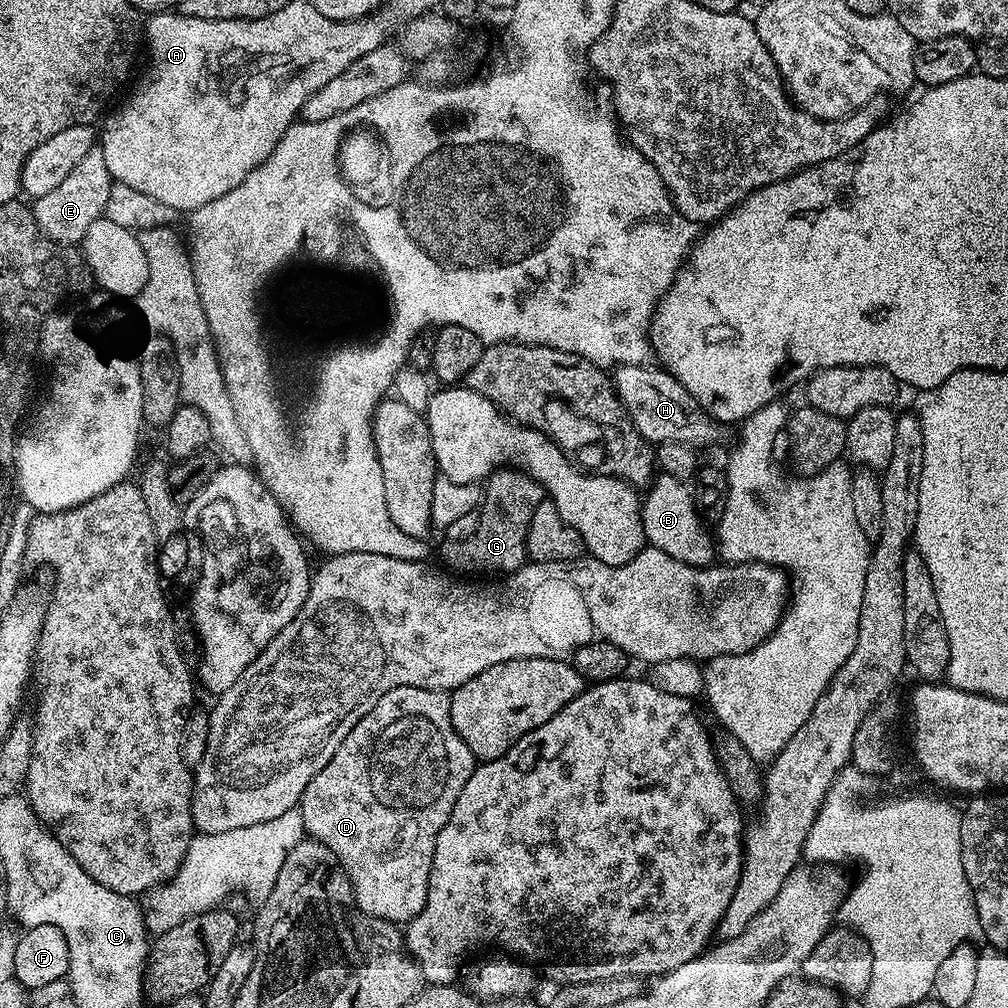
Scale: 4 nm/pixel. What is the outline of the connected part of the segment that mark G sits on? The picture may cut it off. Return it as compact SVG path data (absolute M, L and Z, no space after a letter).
M515 466L497 468L483 481L474 534L470 538L443 541L440 548L443 567L453 568L448 569L453 573L465 572L468 578L504 578L510 572L517 572L528 560L530 518L534 518L534 510L545 499L543 487L528 473Z

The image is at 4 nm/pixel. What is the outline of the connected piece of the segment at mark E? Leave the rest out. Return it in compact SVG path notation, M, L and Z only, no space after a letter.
M99 146L92 148L56 189L50 190L50 194L35 197L31 209L37 226L45 236L59 244L79 245L94 221L104 216L113 183L110 170L106 170L106 158L102 158L102 150Z

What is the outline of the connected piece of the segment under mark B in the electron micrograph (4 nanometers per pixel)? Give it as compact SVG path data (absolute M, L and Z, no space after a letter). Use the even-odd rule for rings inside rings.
M660 472L643 497L640 522L644 527L645 541L651 547L670 554L670 558L678 558L678 562L686 562L692 568L703 568L713 563L713 533L702 519L700 511L696 509L693 489L685 481Z

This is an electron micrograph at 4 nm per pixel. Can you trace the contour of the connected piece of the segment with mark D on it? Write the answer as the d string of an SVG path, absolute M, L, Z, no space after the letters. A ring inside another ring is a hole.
M398 686L390 690L390 694L382 694L382 698L378 698L378 706L374 706L374 710L370 710L370 714L366 714L366 718L362 718L358 726L354 726L354 730L346 734L346 738L342 738L342 746L334 750L334 758L330 758L330 762L326 762L326 766L322 766L318 774L314 774L298 805L305 833L311 839L325 844L340 860L352 883L356 905L364 912L368 906L370 910L374 906L374 918L388 920L397 926L407 925L408 921L425 908L437 836L449 820L450 811L453 810L462 787L470 780L470 774L478 763L473 752L454 730L449 712L450 700L451 695L447 691L412 686ZM396 828L400 832L408 832L400 834L404 836L404 840L408 840L404 844L398 844L400 852L388 852L384 848L388 844L382 844L382 852L376 852L378 848L374 848L374 840L388 840L388 836L392 840L392 834L388 832L394 832ZM364 858L368 868L396 868L394 874L402 874L400 880L390 880L396 882L394 888L386 888L386 892L380 890L374 900L370 898L370 904L366 894Z

